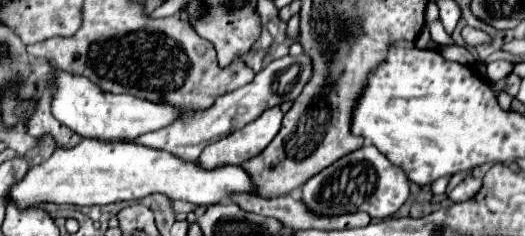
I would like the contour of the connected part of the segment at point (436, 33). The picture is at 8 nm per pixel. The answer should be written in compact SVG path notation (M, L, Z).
M440 19L430 21L430 23L428 23L428 29L430 29L432 39L434 39L438 45L450 45L450 43L452 43L452 37L444 31L444 27L442 27L442 21L440 21Z

